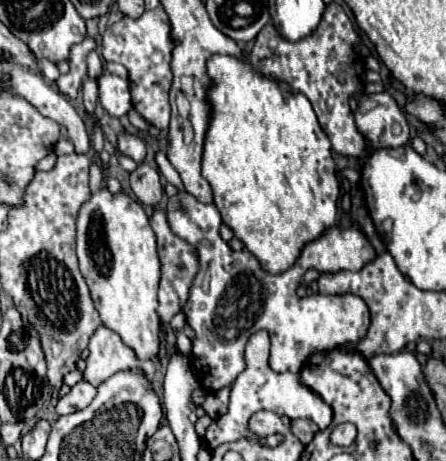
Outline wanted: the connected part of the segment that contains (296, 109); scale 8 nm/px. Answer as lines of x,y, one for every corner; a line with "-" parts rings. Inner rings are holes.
243,52
241,56
227,56
227,54
213,54
207,60
207,76
211,80
209,88
207,88
207,102
211,104
211,122
205,134
205,148
203,148
203,178
211,184
213,188
213,196
215,196
215,206
221,212
223,222
235,232
235,236
239,240
243,240
245,248
261,262
261,266
271,272
283,272
289,266
293,266
293,262
297,260
301,248
315,240
317,236
321,236
329,226
335,224
337,218
337,198
339,198
339,182
337,182
337,168
335,168
335,160
331,156
331,142
327,140
325,132
321,130
317,116
311,108
311,102
307,100
307,96
303,96
301,92
291,92
289,84
283,80
275,80
271,76
263,76
261,72
257,72
257,68
249,62
249,56

